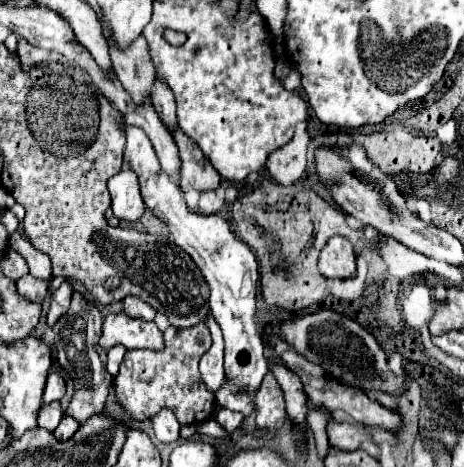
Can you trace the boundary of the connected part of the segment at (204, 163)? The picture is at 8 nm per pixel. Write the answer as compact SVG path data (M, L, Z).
M182 131L174 133L174 141L180 149L182 159L182 173L180 173L180 185L182 189L196 189L200 193L214 191L220 187L220 173L212 167L210 159L202 153L202 149L188 139Z

